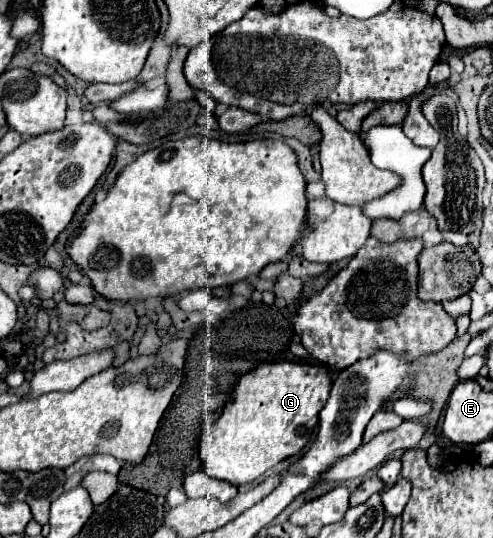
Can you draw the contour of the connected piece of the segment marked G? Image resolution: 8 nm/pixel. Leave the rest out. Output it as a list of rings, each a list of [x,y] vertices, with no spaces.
[[[286,360],[280,364],[264,364],[242,376],[234,388],[232,400],[224,406],[220,420],[215,422],[211,414],[204,418],[200,458],[212,478],[204,474],[204,470],[196,470],[194,474],[186,476],[186,496],[214,496],[220,502],[228,502],[238,494],[236,486],[258,480],[278,462],[304,450],[314,434],[314,428],[318,426],[320,410],[328,402],[328,394],[328,368],[314,362]]]

